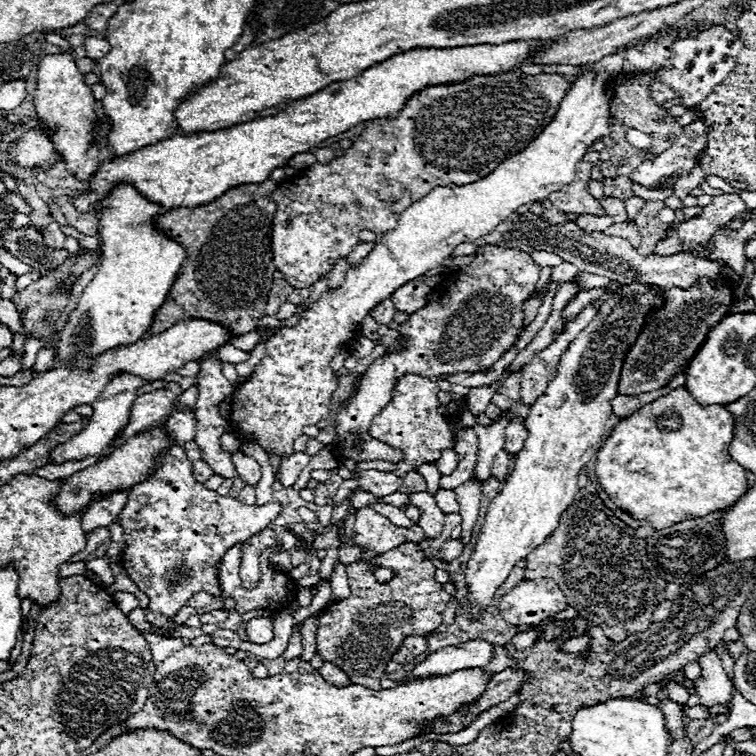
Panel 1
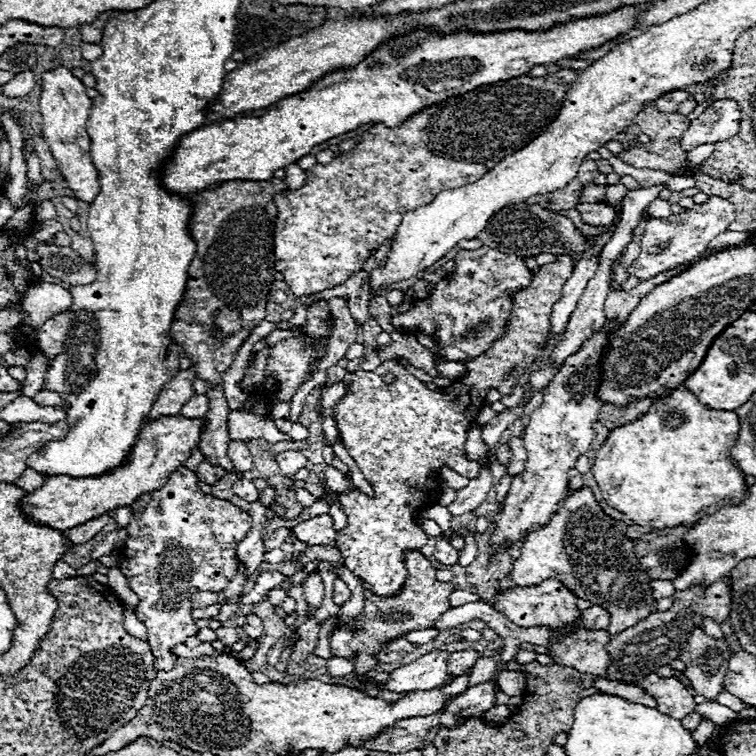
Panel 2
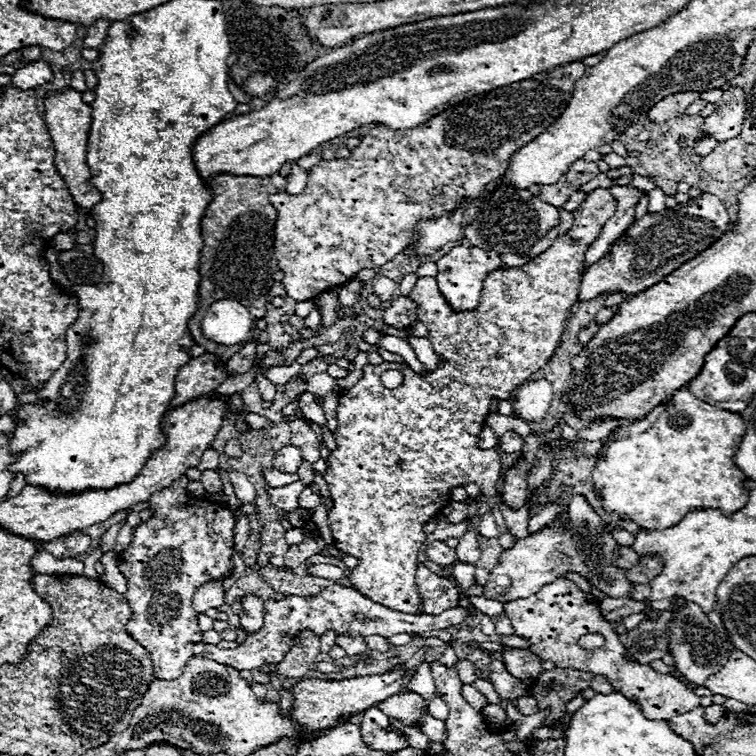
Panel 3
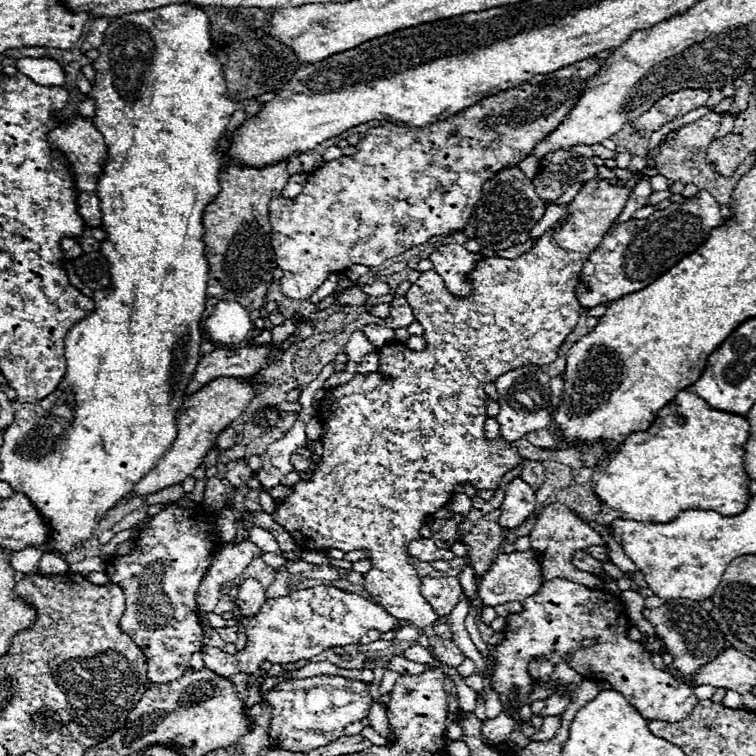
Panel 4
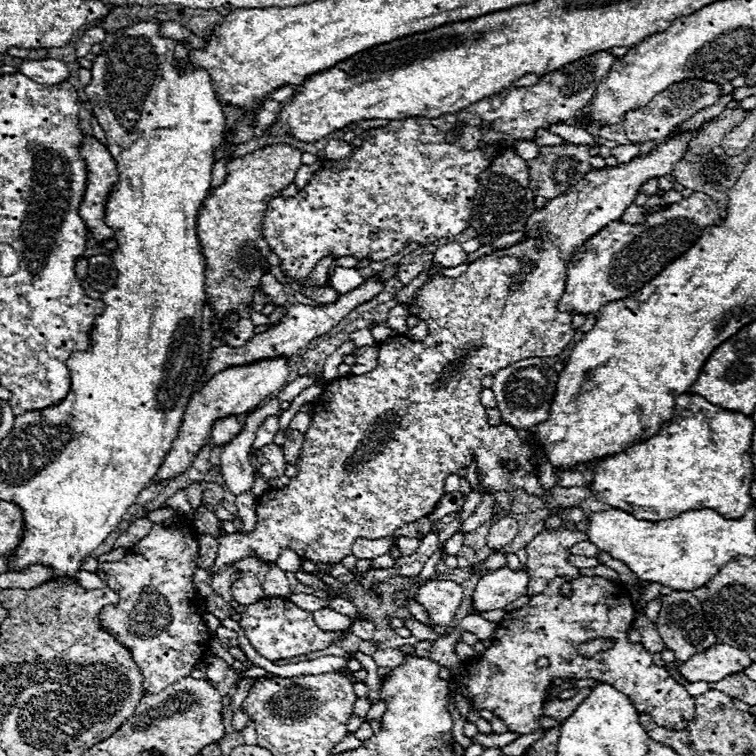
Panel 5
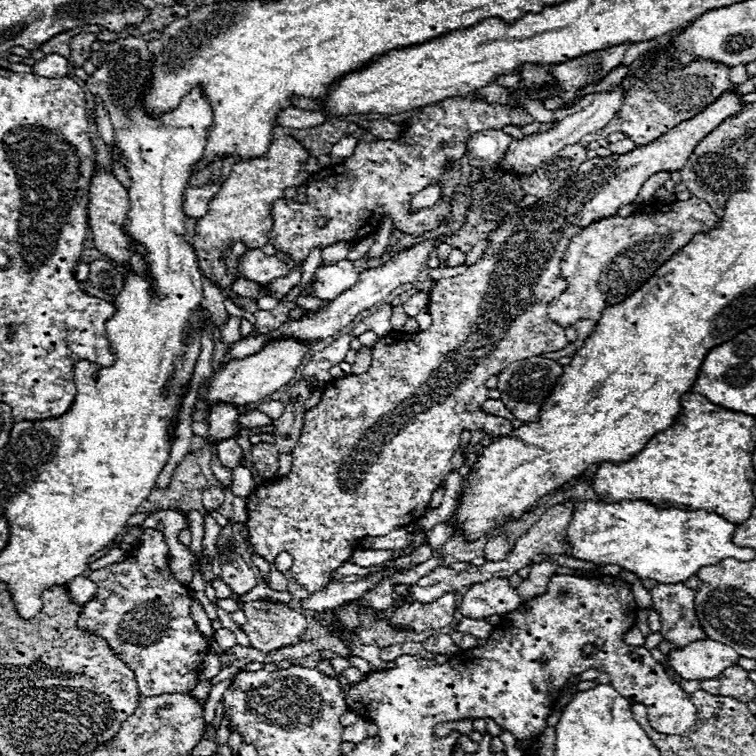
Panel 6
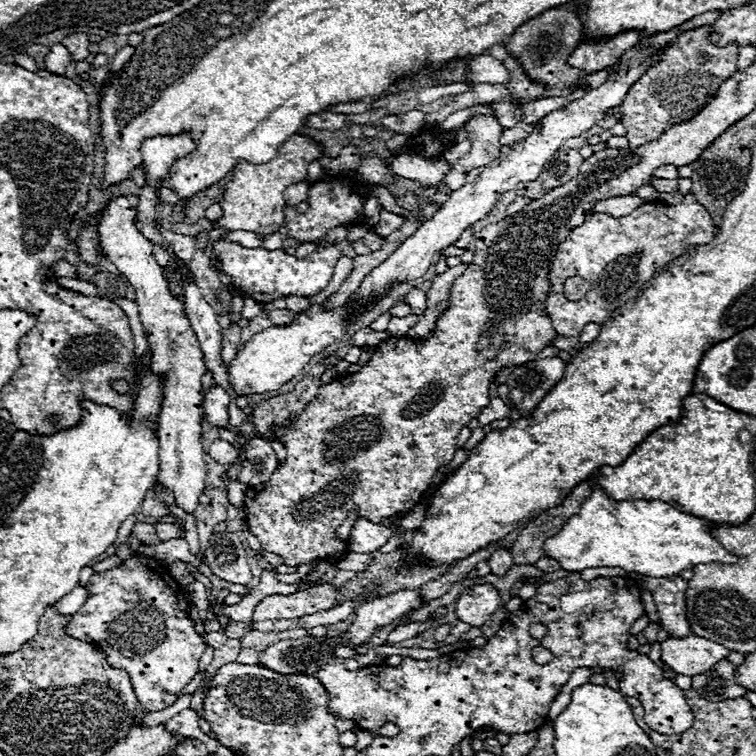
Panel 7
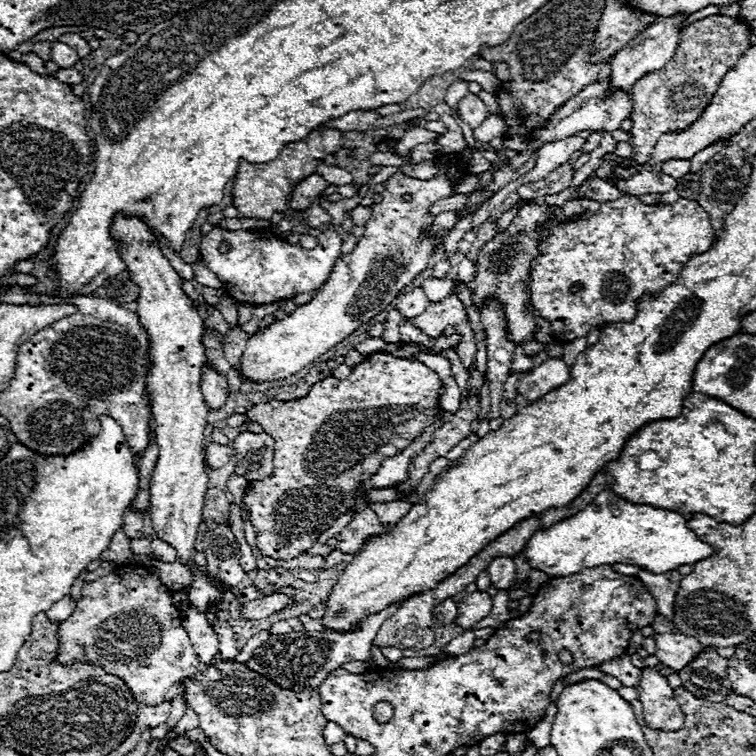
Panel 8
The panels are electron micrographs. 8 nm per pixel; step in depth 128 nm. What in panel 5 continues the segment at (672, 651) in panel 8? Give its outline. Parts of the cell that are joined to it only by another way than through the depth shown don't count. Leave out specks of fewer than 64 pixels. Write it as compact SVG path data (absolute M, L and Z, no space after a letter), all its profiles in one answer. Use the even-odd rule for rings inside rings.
M716 644L710 650L692 656L680 666L680 674L688 682L718 682L732 674L744 672L752 660L746 652L732 648L728 644Z

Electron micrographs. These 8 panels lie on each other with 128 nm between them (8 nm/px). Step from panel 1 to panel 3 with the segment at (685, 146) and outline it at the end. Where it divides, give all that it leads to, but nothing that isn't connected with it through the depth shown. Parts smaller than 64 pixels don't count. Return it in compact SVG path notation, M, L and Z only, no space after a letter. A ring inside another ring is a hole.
M740 88L724 90L720 102L716 102L716 112L704 118L704 130L700 138L712 136L718 142L738 136L744 124L744 94Z

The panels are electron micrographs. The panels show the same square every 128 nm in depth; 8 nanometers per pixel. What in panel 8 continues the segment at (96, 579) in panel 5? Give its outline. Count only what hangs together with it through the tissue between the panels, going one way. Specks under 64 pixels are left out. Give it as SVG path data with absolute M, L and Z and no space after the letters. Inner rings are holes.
M64 598L62 602L54 604L46 614L48 614L48 618L54 618L54 622L64 622L64 620L74 612L76 604L78 604L78 602L76 602L74 598Z

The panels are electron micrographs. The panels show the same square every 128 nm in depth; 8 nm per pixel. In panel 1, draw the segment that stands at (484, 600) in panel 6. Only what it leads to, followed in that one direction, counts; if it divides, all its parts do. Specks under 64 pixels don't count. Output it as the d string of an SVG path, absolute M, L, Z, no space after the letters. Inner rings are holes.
M592 482L576 492L574 502L562 514L554 534L526 556L524 572L528 580L552 578L554 582L558 582L560 590L566 594L568 606L574 606L578 610L578 616L592 622L592 626L600 626L606 632L606 638L614 642L622 642L634 632L648 630L648 626L652 624L652 612L666 600L666 580L662 580L662 576L650 562L650 556L646 554L646 540L638 538L628 524L618 520L612 510L604 506Z

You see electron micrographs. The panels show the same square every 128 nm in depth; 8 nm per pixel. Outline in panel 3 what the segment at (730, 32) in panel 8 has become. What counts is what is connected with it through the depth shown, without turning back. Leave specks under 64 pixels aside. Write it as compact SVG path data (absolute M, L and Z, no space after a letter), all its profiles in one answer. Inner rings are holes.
M686 92L686 94L672 94L664 100L660 100L656 106L650 108L648 112L648 118L652 122L666 122L670 118L676 118L676 116L682 116L686 112L686 108L698 98L698 94L694 92Z

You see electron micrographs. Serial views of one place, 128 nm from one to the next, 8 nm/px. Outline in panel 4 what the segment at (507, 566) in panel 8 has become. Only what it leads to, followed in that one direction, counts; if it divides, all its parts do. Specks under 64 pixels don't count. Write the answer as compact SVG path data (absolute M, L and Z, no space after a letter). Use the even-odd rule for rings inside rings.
M514 478L508 484L508 490L504 494L504 502L500 506L500 526L502 528L516 528L520 522L524 522L536 508L536 494L530 484L526 484L522 478Z

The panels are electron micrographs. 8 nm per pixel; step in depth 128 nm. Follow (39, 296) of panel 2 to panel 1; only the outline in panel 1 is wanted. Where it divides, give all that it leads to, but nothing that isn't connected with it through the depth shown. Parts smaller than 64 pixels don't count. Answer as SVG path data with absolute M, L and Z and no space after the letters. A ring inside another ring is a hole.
M28 338L26 340L26 346L24 346L24 360L22 360L22 370L28 370L28 368L32 368L32 364L34 364L34 360L36 360L36 354L38 354L38 350L42 348L42 344L36 340L36 338Z

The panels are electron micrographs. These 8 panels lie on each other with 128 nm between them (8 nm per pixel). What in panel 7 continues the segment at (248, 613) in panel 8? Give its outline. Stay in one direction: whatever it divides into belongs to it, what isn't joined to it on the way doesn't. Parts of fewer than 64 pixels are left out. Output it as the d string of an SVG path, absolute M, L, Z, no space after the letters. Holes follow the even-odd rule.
M330 582L310 586L290 596L282 596L282 594L268 596L256 606L252 622L274 620L274 618L300 618L306 614L324 612L336 606L340 602L340 596L342 594Z

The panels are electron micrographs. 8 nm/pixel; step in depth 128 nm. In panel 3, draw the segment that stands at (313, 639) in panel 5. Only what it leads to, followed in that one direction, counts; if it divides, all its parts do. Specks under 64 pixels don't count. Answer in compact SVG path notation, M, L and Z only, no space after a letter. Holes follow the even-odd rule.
M332 584L324 592L320 592L316 598L306 600L302 596L286 596L280 602L268 600L264 604L264 626L262 626L262 630L258 630L256 634L248 634L246 640L234 650L222 650L214 644L206 644L204 656L218 662L218 664L232 666L236 670L254 670L254 668L260 668L264 664L282 662L284 654L292 648L292 638L296 636L296 632L300 632L304 628L310 628L316 634L324 634L326 630L334 630L338 634L348 634L348 636L356 636L356 634L374 636L374 634L378 634L382 638L390 638L390 636L400 634L400 632L422 634L422 632L430 632L430 630L450 628L450 626L464 622L470 614L472 614L472 608L462 608L462 606L444 610L438 616L404 614L404 612L396 612L396 610L390 610L382 604L368 600L366 596L362 596L358 590L354 590L350 586Z

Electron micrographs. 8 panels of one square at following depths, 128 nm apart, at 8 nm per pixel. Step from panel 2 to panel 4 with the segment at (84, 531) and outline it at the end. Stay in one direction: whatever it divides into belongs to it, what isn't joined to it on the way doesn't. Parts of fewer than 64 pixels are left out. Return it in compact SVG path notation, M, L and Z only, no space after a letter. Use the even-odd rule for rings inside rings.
M46 552L40 560L40 574L50 576L50 574L64 574L68 572L68 562L62 560L62 556Z

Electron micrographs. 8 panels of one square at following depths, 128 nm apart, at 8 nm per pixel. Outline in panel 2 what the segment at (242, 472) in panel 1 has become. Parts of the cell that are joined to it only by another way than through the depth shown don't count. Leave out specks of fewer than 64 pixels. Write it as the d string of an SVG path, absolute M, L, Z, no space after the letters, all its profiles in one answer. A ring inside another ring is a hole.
M232 440L228 444L228 458L232 460L234 468L240 470L240 472L248 472L252 470L254 462L252 462L252 454L246 446L246 442L240 442L240 440Z

